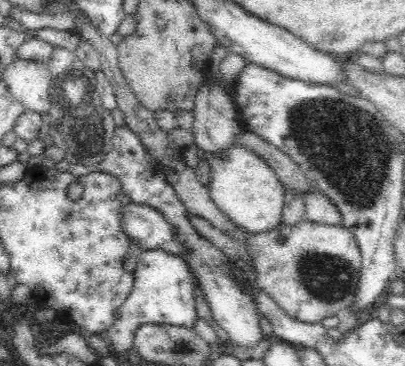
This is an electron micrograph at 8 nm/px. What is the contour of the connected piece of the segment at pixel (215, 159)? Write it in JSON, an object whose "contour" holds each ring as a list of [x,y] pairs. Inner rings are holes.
{"contour":[[[234,144],[221,154],[203,156],[212,173],[209,195],[216,206],[240,228],[252,234],[275,229],[281,223],[286,188],[272,167],[251,148]]]}

